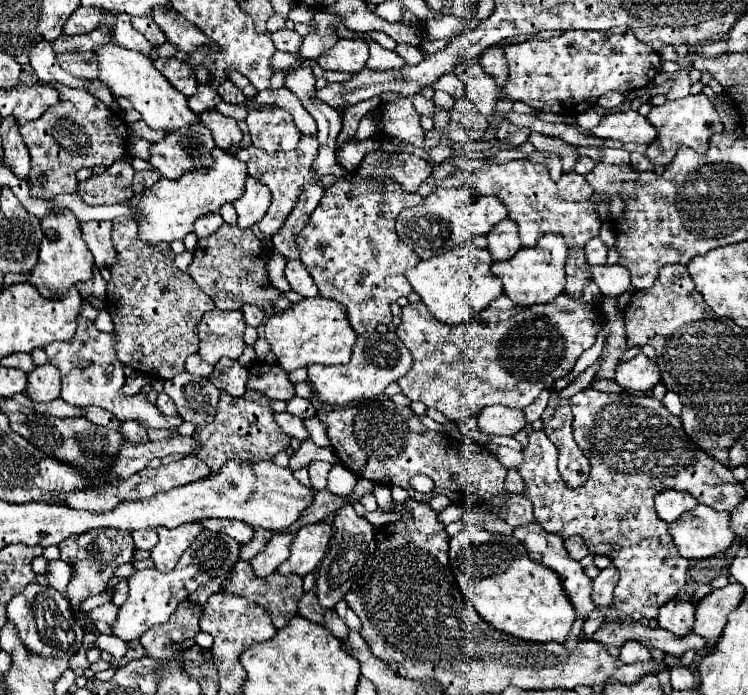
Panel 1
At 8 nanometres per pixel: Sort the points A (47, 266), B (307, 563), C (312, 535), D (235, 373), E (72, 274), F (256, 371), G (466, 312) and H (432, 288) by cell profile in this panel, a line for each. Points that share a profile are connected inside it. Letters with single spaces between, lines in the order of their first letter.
A E
B C
D
F
G H

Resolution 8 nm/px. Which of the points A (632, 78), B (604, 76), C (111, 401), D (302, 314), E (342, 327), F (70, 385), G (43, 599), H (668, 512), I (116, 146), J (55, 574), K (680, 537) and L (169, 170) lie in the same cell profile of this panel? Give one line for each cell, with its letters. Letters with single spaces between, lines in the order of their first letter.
A B
C F
D E
G
H
I
J
K
L

